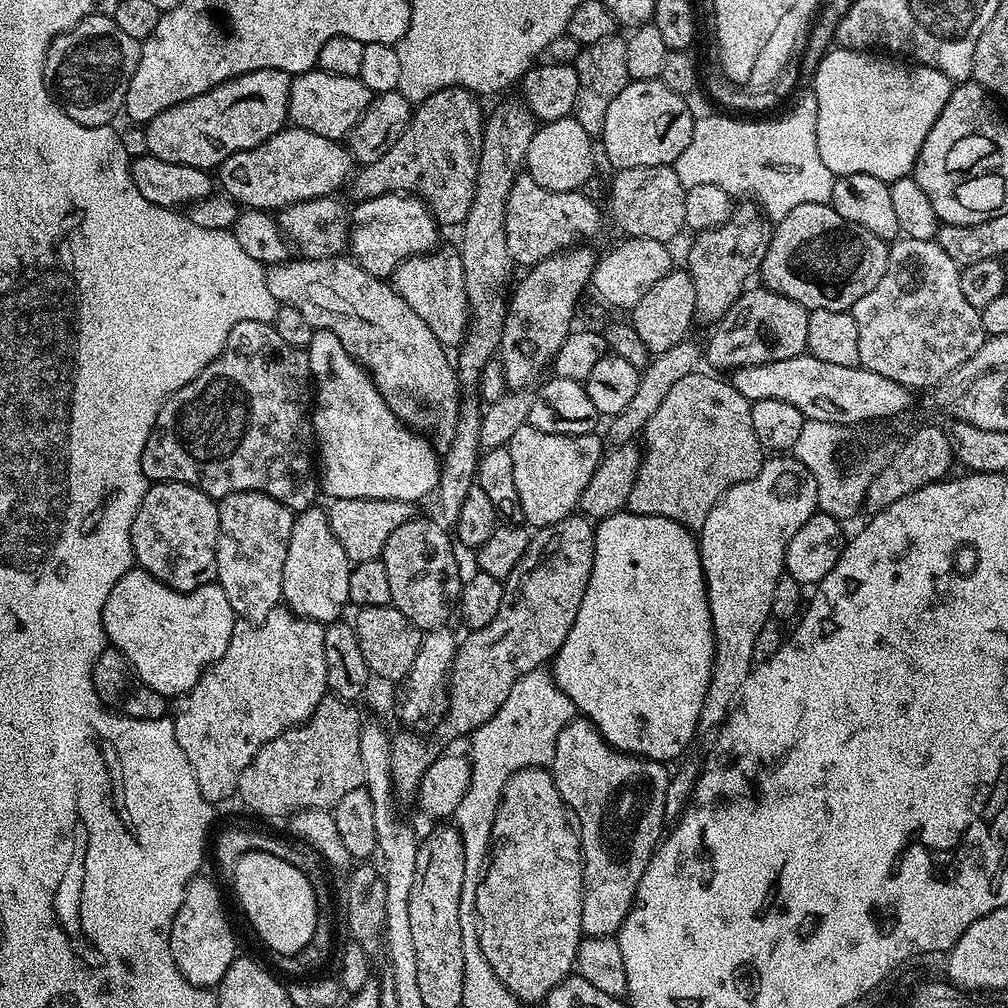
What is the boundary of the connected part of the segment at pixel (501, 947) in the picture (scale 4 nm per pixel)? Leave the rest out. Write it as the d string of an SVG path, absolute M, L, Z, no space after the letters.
M519 768L506 782L504 792L500 795L500 805L494 814L492 823L492 842L490 859L486 864L480 885L476 888L476 919L480 929L480 945L486 962L498 974L498 978L525 1005L532 1006L535 1000L547 1001L550 990L558 986L573 971L576 962L576 951L582 939L580 923L582 922L582 898L584 897L584 855L580 853L580 838L563 798L558 794L558 786L554 782L551 771L543 768Z

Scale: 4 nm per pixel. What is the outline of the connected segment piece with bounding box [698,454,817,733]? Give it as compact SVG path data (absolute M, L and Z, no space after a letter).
M776 454L765 459L764 465L754 478L730 486L730 490L722 494L714 510L710 510L706 522L698 529L700 561L704 571L704 585L708 591L708 609L714 638L712 673L700 715L701 733L715 733L728 719L728 713L732 711L740 693L744 691L746 678L754 667L754 641L758 639L762 626L766 626L772 615L774 586L778 586L778 578L785 575L784 555L787 547L790 546L794 534L798 533L799 527L816 511L816 483L810 469L801 460L796 459L795 455Z

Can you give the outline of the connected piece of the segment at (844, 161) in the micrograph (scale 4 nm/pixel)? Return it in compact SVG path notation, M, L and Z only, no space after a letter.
M836 46L822 58L810 80L816 98L816 141L822 162L836 176L870 174L891 182L915 169L922 142L942 114L954 84L933 68L876 55L884 54Z

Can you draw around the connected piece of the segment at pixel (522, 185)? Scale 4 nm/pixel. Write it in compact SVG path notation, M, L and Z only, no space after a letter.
M520 174L509 192L508 207L505 210L505 230L508 235L508 253L517 265L531 266L550 258L555 252L583 245L593 237L589 232L568 232L560 224L568 224L568 212L594 212L597 201L583 196L583 191L555 192L546 190L527 174Z

